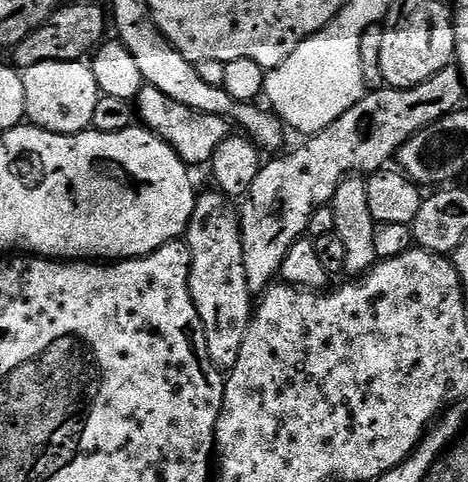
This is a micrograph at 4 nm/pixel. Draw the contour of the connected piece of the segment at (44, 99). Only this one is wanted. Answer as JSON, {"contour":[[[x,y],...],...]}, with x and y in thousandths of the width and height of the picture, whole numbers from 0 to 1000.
{"contour":[[[111,127],[109,131],[75,131],[75,139],[58,139],[45,151],[49,164],[49,197],[53,199],[53,239],[64,259],[81,259],[111,276],[179,276],[192,266],[203,239],[203,214],[220,199],[203,172],[197,133],[182,127]]]}

